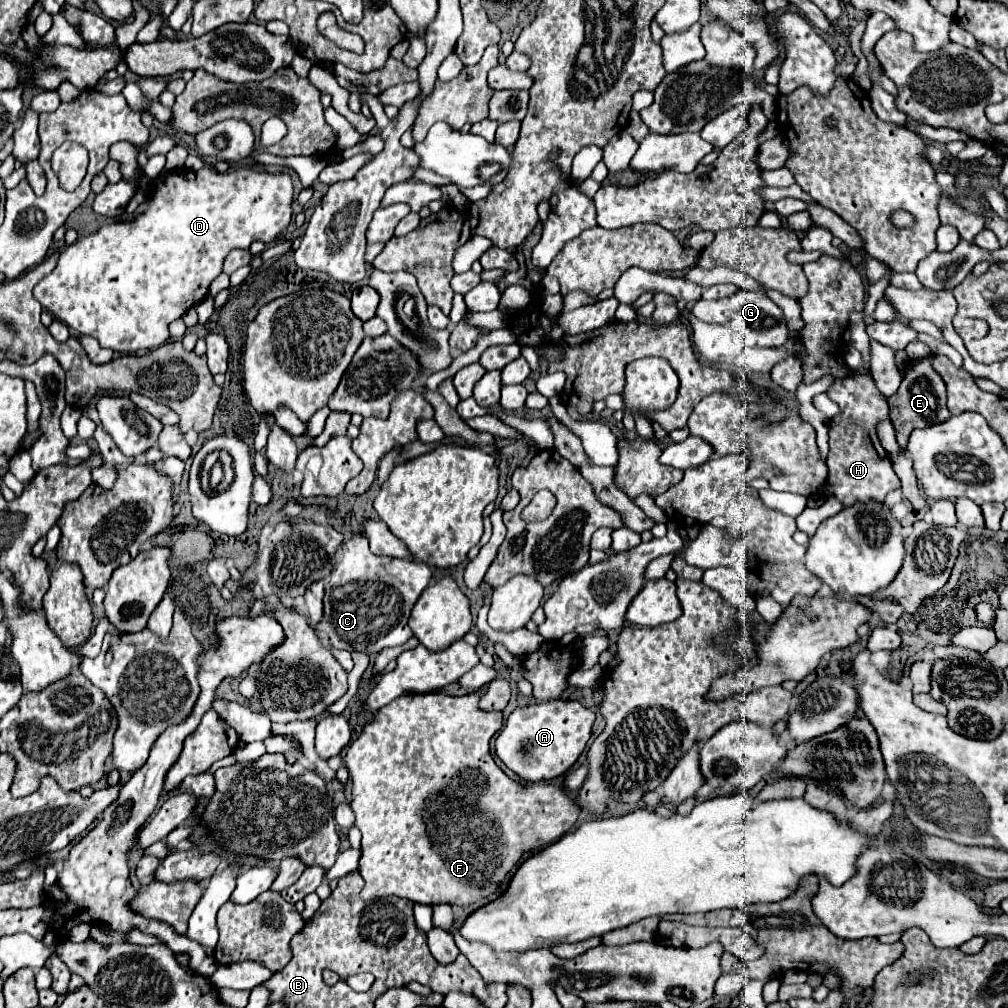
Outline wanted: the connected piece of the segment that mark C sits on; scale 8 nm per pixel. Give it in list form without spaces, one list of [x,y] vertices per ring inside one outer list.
[[[363,534],[345,540],[339,546],[337,562],[325,584],[323,618],[317,632],[327,636],[333,648],[379,654],[383,648],[405,644],[413,632],[407,624],[411,608],[431,582],[431,568],[417,560],[399,560],[375,556]]]

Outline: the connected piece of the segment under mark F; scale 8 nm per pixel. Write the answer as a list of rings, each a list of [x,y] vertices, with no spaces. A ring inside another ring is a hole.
[[[479,690],[479,692],[469,694],[469,696],[447,696],[447,694],[441,694],[441,692],[409,694],[409,696],[405,694],[397,700],[393,700],[391,704],[387,704],[385,708],[377,710],[375,722],[367,724],[363,728],[361,736],[347,748],[345,764],[347,764],[347,770],[349,770],[351,784],[353,784],[351,808],[357,816],[355,826],[363,834],[363,842],[361,842],[363,856],[361,856],[361,862],[359,862],[359,872],[365,878],[365,888],[373,894],[373,898],[399,896],[399,898],[407,898],[411,902],[429,904],[429,906],[443,904],[443,902],[445,904],[467,906],[467,904],[473,904],[477,900],[491,898],[493,894],[503,890],[503,886],[509,882],[513,870],[521,864],[523,856],[535,854],[535,852],[543,850],[545,846],[553,844],[563,834],[567,834],[571,830],[571,826],[577,822],[581,808],[567,794],[565,788],[559,788],[555,784],[519,784],[519,782],[511,780],[495,764],[495,760],[491,756],[491,750],[489,750],[489,742],[491,742],[493,734],[501,730],[503,716],[501,716],[501,712],[477,710],[477,702],[481,698],[481,692],[485,692],[485,690]]]

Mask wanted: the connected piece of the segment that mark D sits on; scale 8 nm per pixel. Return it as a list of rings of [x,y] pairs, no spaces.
[[[183,166],[159,174],[149,192],[149,204],[141,216],[131,222],[103,224],[97,232],[63,248],[55,270],[33,288],[33,296],[57,320],[79,334],[97,338],[101,348],[123,354],[135,354],[165,344],[169,340],[169,324],[205,300],[211,282],[223,272],[223,262],[231,250],[249,250],[253,240],[269,244],[291,220],[293,184],[287,174],[255,172],[247,168],[221,174],[213,168],[195,172]]]

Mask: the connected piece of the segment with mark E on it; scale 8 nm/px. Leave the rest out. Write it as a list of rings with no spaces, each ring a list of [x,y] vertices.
[[[919,358],[919,360],[909,362],[909,370],[907,370],[897,394],[893,394],[889,398],[889,418],[895,426],[897,442],[899,442],[903,452],[907,450],[909,434],[915,428],[927,428],[931,424],[941,424],[951,416],[947,406],[945,406],[945,398],[947,398],[945,396],[945,382],[933,368],[929,368],[929,360]]]

